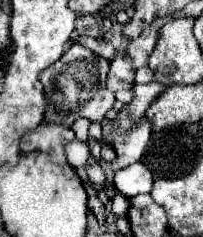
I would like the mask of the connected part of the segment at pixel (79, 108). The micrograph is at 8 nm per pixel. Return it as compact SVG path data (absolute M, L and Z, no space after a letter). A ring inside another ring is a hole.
M73 44L53 66L43 70L39 78L45 88L45 100L47 100L45 122L57 122L69 126L69 116L73 118L85 116L91 122L101 122L115 104L115 94L105 86L107 72L109 72L109 62L105 58L93 54L83 46Z

